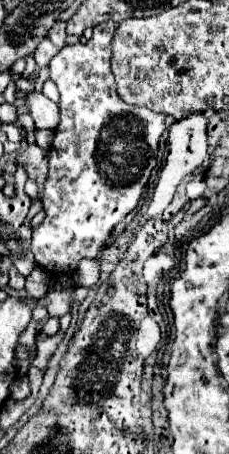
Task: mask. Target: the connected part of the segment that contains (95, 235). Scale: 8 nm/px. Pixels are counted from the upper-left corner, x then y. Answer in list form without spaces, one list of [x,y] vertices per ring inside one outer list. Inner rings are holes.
[[[103,21],[93,27],[93,37],[87,43],[63,47],[49,63],[51,81],[61,93],[59,111],[61,121],[55,129],[53,145],[49,147],[49,173],[45,181],[45,221],[33,229],[33,255],[39,267],[49,273],[73,273],[81,259],[95,259],[99,247],[111,235],[113,227],[127,217],[139,205],[143,187],[149,181],[153,167],[157,165],[159,137],[175,121],[171,115],[153,113],[137,105],[127,105],[115,91],[115,79],[109,67],[111,39],[115,33],[115,21]]]

